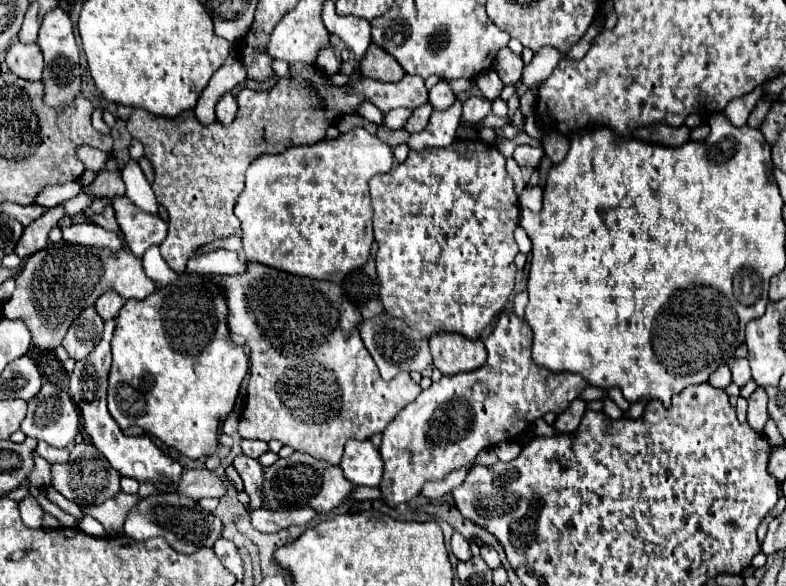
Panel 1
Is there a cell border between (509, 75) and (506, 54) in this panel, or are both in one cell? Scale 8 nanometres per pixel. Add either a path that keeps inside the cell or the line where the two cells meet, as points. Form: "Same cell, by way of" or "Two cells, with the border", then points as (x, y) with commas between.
Same cell, by way of (509, 65)

